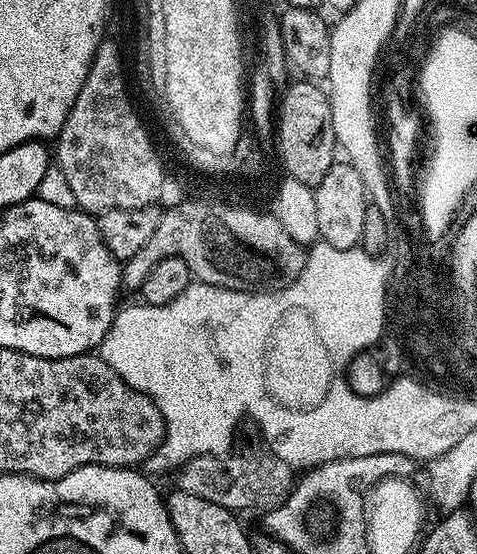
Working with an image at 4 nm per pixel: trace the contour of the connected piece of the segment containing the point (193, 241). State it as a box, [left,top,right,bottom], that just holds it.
[122,204,307,291]

